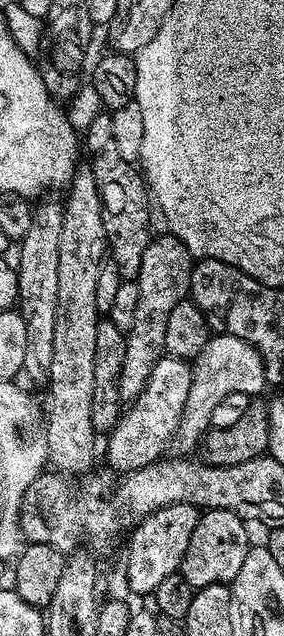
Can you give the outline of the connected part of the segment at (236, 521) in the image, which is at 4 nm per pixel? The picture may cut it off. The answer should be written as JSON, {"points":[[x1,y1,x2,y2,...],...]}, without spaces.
{"points":[[208,509,199,516,196,531,192,531,192,539,188,543,188,551,184,551,182,577,195,590,209,585,230,585,240,575,240,567,252,547,247,522,227,509]]}

